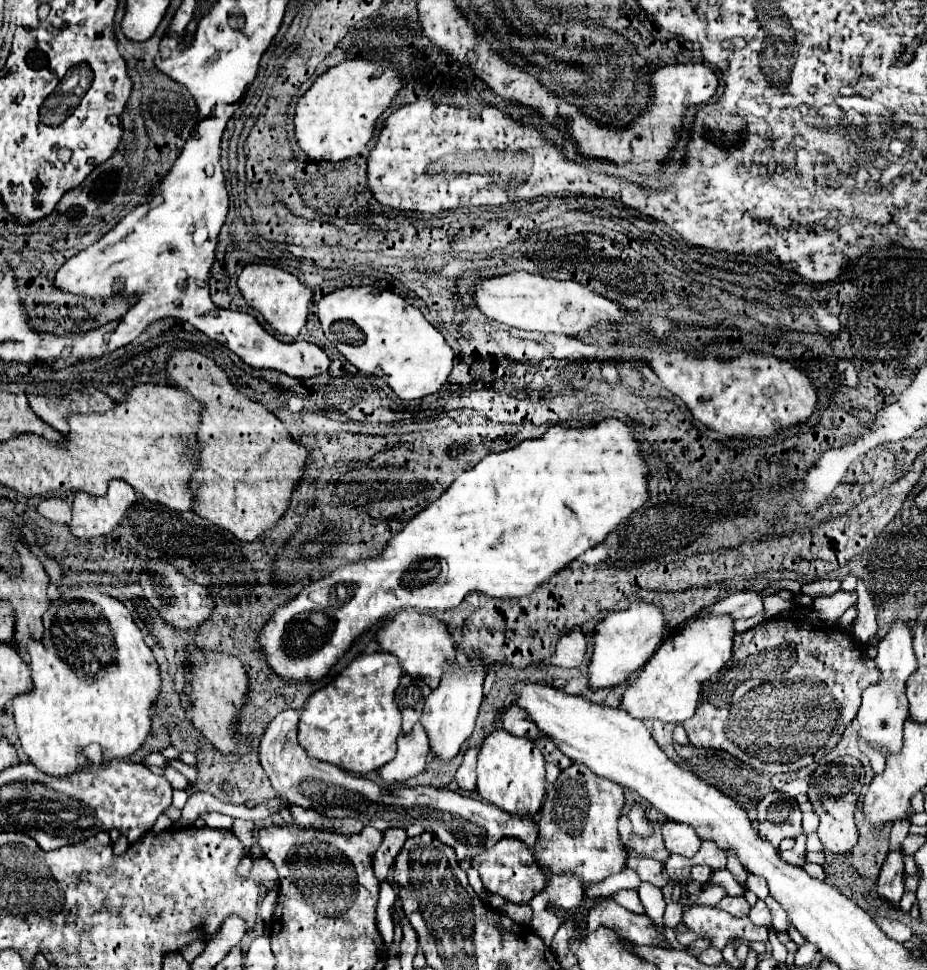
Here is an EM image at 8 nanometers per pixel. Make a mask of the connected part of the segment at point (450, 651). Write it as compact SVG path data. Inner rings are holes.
M412 609L396 613L396 617L378 631L378 643L382 651L388 651L398 657L400 667L406 673L424 677L432 689L440 685L440 679L448 671L448 663L456 661L456 649L454 649L454 641L448 631L448 625L434 615L416 613Z

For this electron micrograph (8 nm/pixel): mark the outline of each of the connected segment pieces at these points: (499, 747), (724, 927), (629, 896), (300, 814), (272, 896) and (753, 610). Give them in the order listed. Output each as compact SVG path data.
M496 729L484 739L478 753L478 795L514 817L536 815L546 793L544 765L546 761L534 741L514 737L504 729Z
M758 901L748 917L732 917L722 909L716 907L688 907L684 913L684 925L688 925L690 931L708 935L712 939L712 945L718 949L724 949L728 939L740 937L746 941L768 941L768 929L758 925L770 925L772 915L764 901Z
M618 891L612 895L614 901L618 901L624 909L636 913L636 915L646 915L642 903L640 903L640 897L638 897L638 891Z
M292 805L292 807L290 807L290 813L292 813L294 821L300 823L300 825L318 823L318 819L322 819L322 823L326 823L326 819L330 819L330 817L322 815L320 811L316 811L316 809L306 809L306 807L298 807L298 805Z
M270 889L268 893L266 893L266 897L264 897L264 901L262 901L262 907L260 907L260 915L262 915L262 919L266 921L266 923L270 923L270 919L272 919L272 913L274 913L274 907L276 907L276 895L278 893L278 889Z
M738 591L710 607L704 607L702 613L708 615L728 615L732 621L754 617L762 611L762 595L756 591Z

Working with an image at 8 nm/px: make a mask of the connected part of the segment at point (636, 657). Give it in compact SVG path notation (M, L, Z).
M636 601L630 609L610 613L602 623L598 623L594 629L594 649L588 663L588 691L612 689L630 679L638 667L644 667L644 663L656 653L662 641L662 629L662 609L646 601Z

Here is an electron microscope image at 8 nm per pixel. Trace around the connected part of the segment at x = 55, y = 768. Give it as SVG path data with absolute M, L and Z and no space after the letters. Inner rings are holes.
M90 593L88 601L56 601L56 611L46 613L44 641L30 641L30 669L34 689L12 703L14 723L20 745L40 771L50 777L66 777L90 767L82 749L90 743L102 747L104 763L112 759L130 759L148 739L152 725L152 705L160 693L160 669L152 649L144 643L142 631L136 627L128 607L108 595Z

